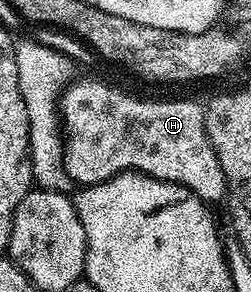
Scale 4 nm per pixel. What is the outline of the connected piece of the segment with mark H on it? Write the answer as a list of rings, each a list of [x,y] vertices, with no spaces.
[[[86,77],[83,81],[74,79],[63,89],[60,98],[60,129],[64,134],[62,166],[75,186],[99,185],[101,181],[107,181],[118,173],[133,171],[136,173],[146,173],[149,177],[155,177],[161,181],[171,181],[177,185],[188,187],[197,197],[207,203],[215,203],[214,201],[218,200],[218,202],[221,202],[227,196],[226,176],[220,167],[220,159],[212,147],[210,136],[206,133],[206,114],[203,106],[201,104],[197,105],[194,101],[145,101],[142,97],[125,97],[116,86],[109,85],[106,81],[97,81],[94,77]]]

